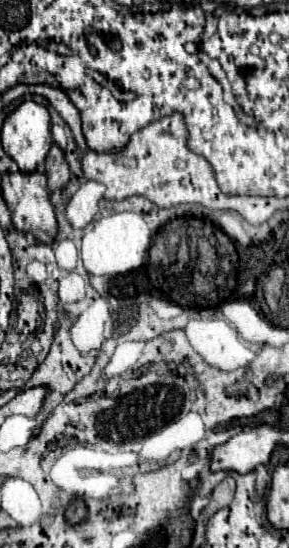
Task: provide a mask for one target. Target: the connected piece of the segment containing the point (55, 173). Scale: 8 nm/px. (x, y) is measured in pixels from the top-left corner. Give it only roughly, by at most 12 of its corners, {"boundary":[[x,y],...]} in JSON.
{"boundary":[[57,143],[45,157],[51,191],[69,181],[69,165]]}

